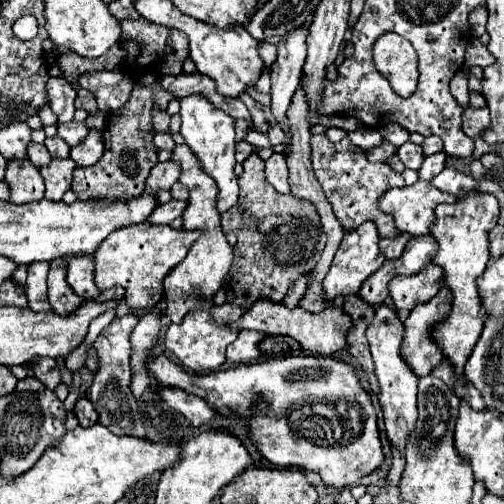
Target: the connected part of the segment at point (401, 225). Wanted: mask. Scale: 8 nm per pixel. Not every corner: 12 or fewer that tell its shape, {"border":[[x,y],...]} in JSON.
{"border":[[418,180],[386,190],[378,208],[400,232],[424,236],[434,206],[456,198]]}

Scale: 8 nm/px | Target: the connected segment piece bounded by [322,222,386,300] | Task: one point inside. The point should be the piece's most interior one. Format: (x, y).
(358, 257)

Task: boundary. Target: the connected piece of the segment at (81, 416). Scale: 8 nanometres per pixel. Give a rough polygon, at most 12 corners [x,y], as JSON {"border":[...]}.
{"border":[[78,398],[74,406],[80,426],[98,422],[92,402]]}

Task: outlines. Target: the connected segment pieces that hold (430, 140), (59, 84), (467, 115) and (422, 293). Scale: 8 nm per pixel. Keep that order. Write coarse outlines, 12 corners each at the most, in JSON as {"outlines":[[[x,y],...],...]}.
{"outlines":[[[436,136],[424,138],[422,148],[424,156],[440,152],[440,138]],[[62,78],[46,84],[58,122],[72,122],[76,90]],[[466,108],[462,128],[472,140],[490,126],[490,110]],[[428,264],[388,286],[396,310],[410,312],[440,290],[444,270]]]}

